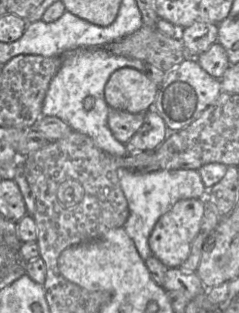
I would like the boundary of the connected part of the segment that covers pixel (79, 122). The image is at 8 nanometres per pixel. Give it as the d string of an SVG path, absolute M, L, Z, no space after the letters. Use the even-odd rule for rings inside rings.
M103 47L76 48L59 57L62 59L62 64L48 87L42 106L42 116L61 119L72 130L89 136L98 148L112 157L126 156L128 153L125 144L113 136L108 126L110 108L105 101L104 89L111 74L116 70L128 67L143 72L145 63L138 59L115 55ZM87 97L94 99L94 105L90 110L85 110L83 107L83 101Z

